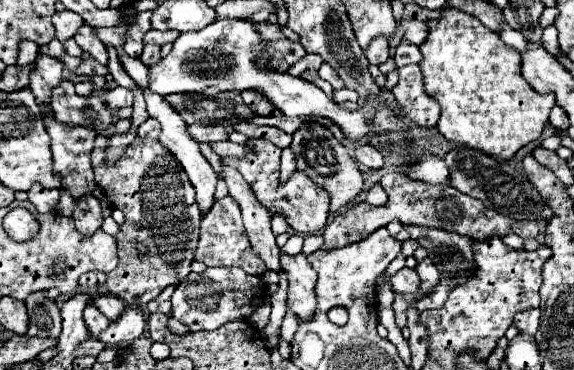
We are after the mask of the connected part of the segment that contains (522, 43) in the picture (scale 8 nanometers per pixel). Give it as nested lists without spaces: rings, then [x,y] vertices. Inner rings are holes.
[[[503,22],[501,30],[499,30],[499,36],[501,36],[501,40],[503,40],[505,44],[513,46],[513,48],[519,50],[519,52],[525,52],[525,48],[527,48],[527,40],[525,40],[517,30],[513,30],[507,22]]]

